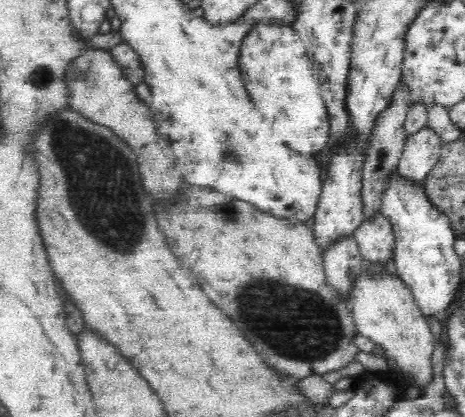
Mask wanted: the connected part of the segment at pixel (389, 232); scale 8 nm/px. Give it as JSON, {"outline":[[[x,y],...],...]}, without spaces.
{"outline":[[[378,212],[370,218],[363,219],[362,224],[354,231],[353,237],[366,265],[378,263],[384,265],[385,269],[389,261],[393,262],[393,228],[382,213]]]}

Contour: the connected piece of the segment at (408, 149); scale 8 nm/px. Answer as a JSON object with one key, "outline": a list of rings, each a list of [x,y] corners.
{"outline":[[[427,124],[418,132],[408,135],[400,154],[397,171],[404,178],[423,184],[426,174],[434,168],[444,142]]]}

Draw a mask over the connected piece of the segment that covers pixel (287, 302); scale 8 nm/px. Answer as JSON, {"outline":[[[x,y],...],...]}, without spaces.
{"outline":[[[194,186],[182,188],[174,206],[156,208],[156,220],[158,228],[162,228],[166,236],[166,242],[170,244],[170,250],[178,256],[182,266],[196,266],[200,260],[202,276],[218,278],[208,274],[220,274],[220,278],[226,278],[200,280],[200,286],[206,296],[232,318],[268,366],[300,380],[339,370],[355,360],[358,348],[353,338],[357,334],[353,316],[337,290],[326,281],[323,254],[314,240],[313,229],[307,228],[298,219],[272,216],[260,212],[250,203]]]}

